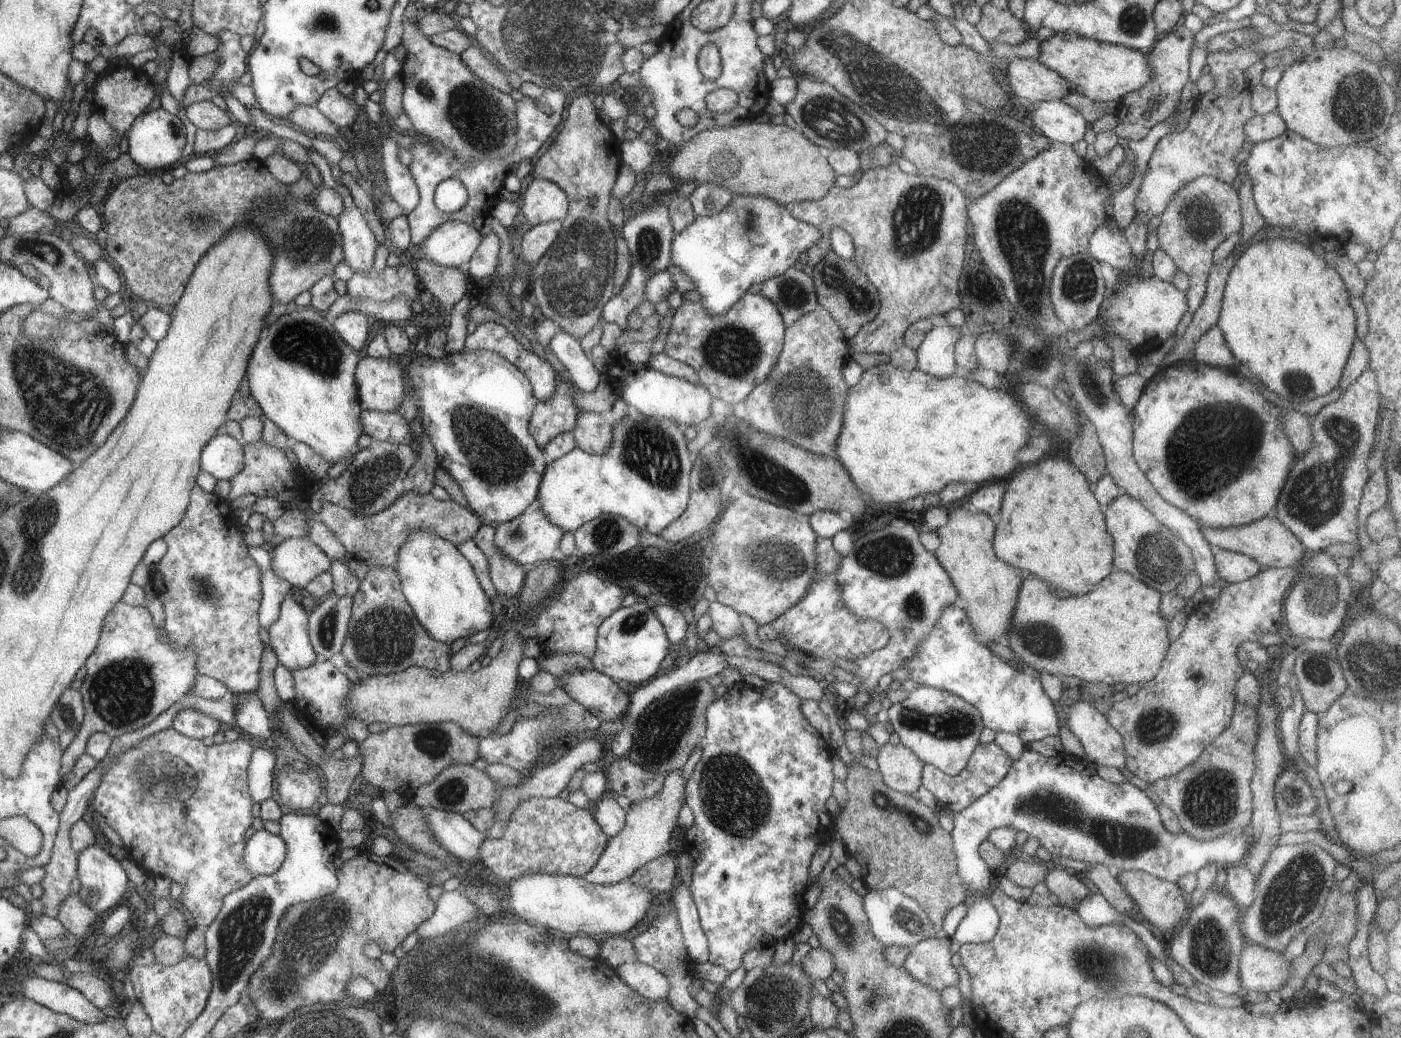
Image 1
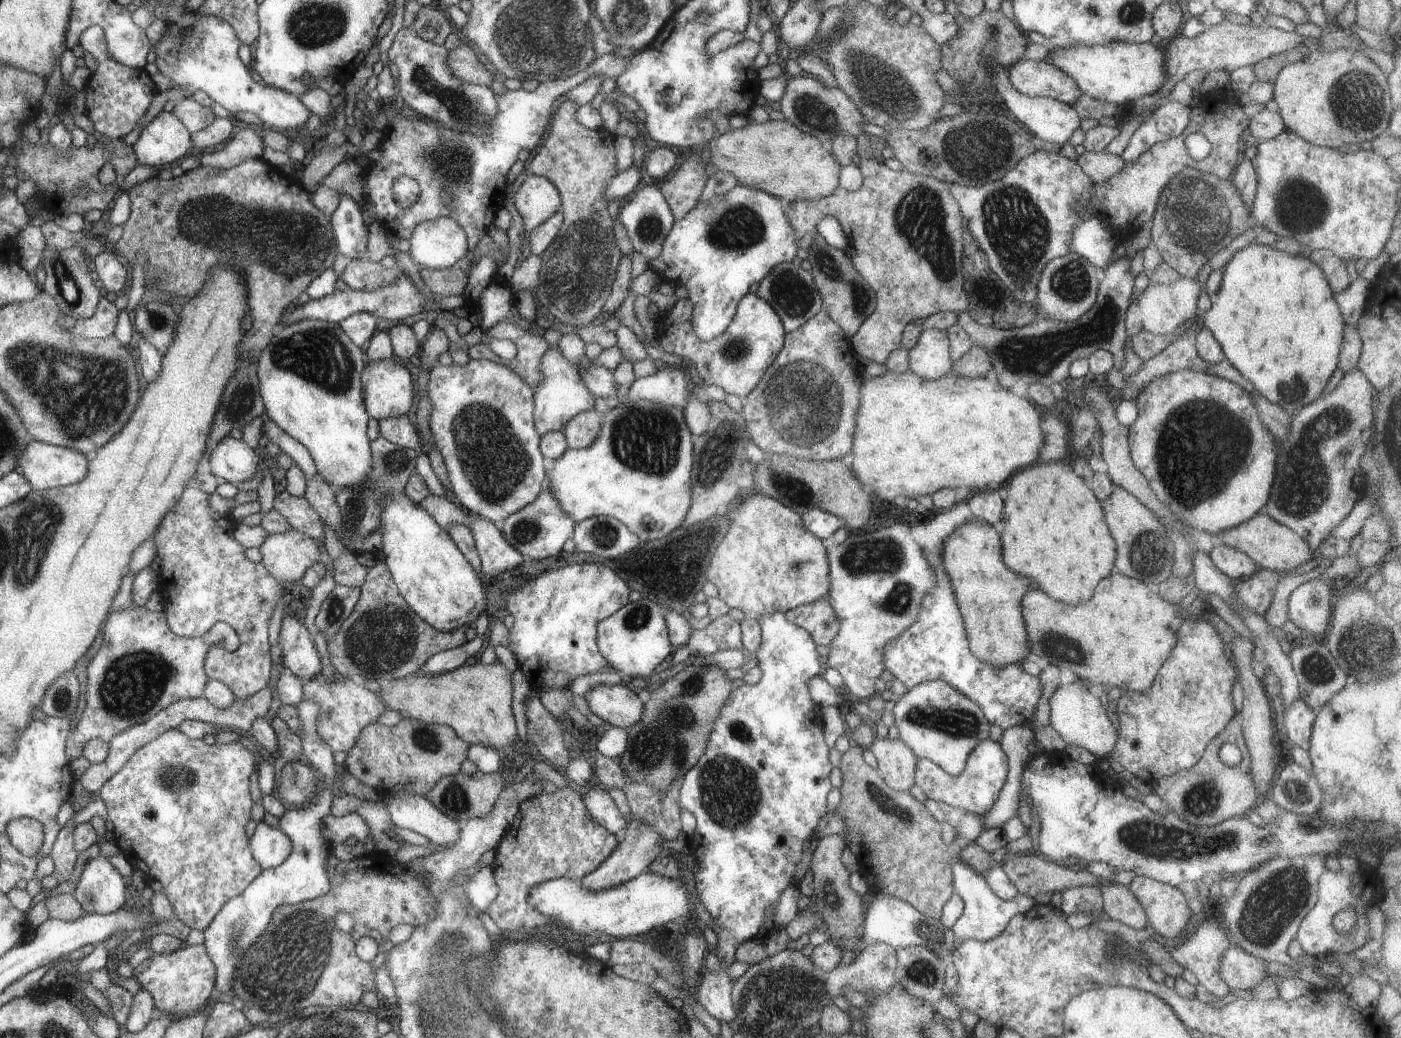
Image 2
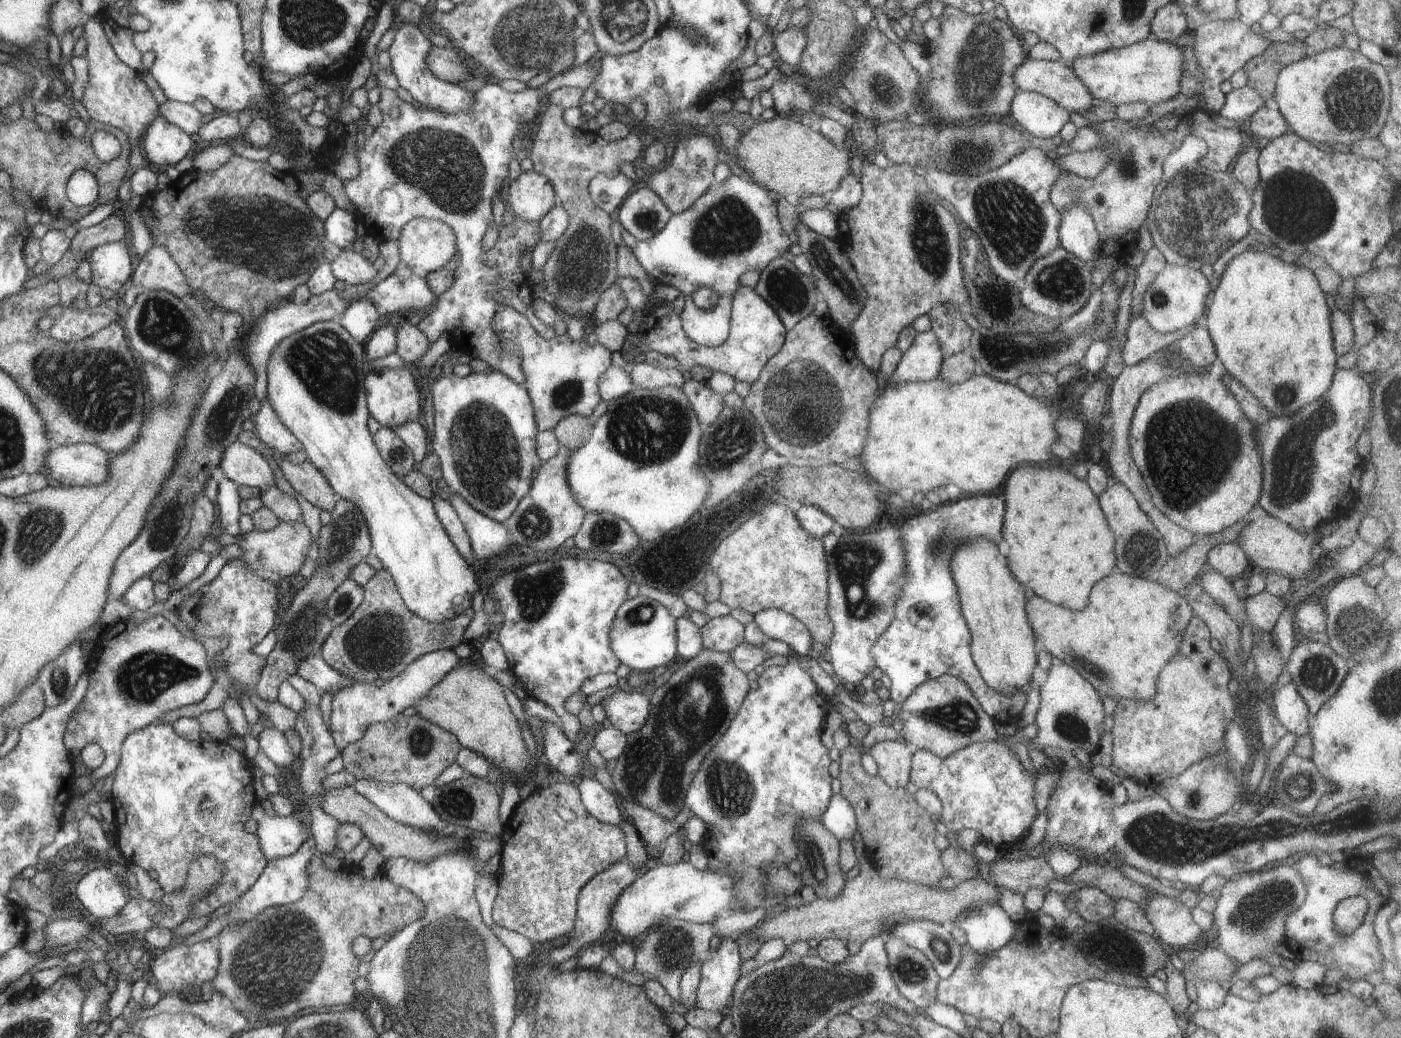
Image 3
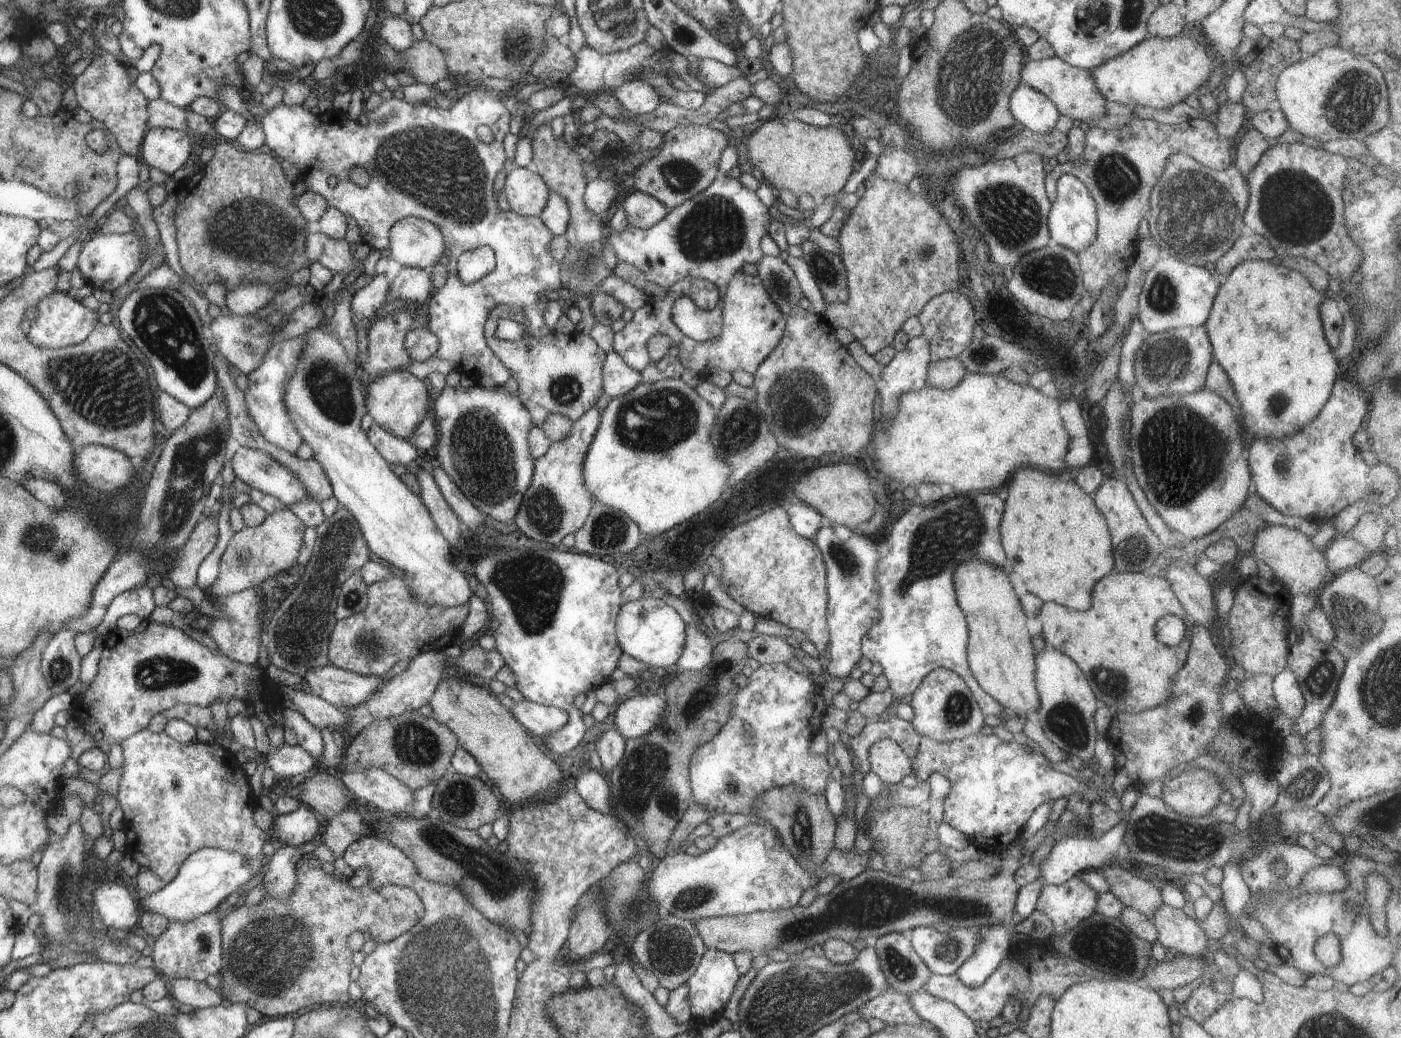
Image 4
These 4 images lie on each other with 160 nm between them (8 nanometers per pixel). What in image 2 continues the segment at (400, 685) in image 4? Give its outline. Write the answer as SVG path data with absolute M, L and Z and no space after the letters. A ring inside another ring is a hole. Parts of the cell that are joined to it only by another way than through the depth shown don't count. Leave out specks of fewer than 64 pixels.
M480 636L460 647L438 652L427 661L427 664L424 664L423 668L420 668L419 673L440 675L460 668L470 656L474 657L475 654L478 654L482 650L482 646L484 646L484 642ZM336 675L334 680L326 682L322 677L312 678L304 684L303 698L312 700L320 706L318 714L319 734L324 738L324 742L336 751L347 752L354 747L361 731L368 724L376 723L376 720L385 712L386 704L382 704L377 692L372 692L368 688L358 686L351 679Z

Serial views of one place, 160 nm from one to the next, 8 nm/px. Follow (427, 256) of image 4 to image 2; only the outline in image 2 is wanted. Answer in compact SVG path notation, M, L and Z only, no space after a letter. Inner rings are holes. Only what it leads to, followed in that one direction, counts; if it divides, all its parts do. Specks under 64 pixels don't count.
M450 217L420 223L409 241L409 254L420 268L452 267L470 251L466 230Z

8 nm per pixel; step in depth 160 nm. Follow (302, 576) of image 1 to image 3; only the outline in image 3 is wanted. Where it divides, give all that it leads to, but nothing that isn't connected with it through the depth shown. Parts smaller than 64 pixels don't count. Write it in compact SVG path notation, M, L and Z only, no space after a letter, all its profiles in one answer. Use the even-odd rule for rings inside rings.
M279 521L276 528L270 531L252 530L238 536L238 546L243 551L240 560L263 580L278 583L288 576L296 576L307 560L308 552L314 539L304 522Z

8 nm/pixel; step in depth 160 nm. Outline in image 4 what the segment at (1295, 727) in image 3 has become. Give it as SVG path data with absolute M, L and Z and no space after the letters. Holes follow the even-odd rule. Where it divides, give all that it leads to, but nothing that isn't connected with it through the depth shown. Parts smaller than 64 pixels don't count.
M1286 668L1273 677L1273 695L1279 713L1284 712L1293 721L1301 716L1305 700L1296 675L1290 669Z

